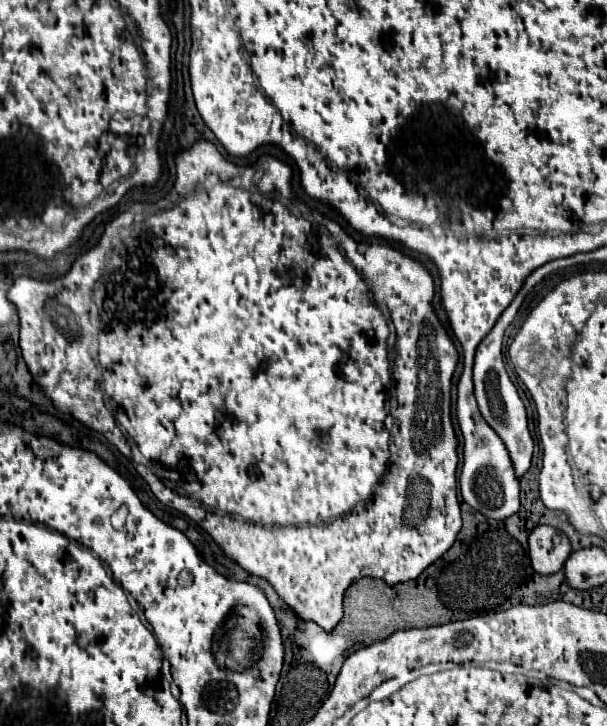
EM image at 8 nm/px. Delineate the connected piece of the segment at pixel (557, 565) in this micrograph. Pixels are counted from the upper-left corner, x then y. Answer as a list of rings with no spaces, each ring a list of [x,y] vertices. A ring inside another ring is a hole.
[[[537,526],[529,534],[529,560],[531,568],[537,574],[549,576],[563,568],[565,560],[569,558],[571,548],[567,536],[559,534],[551,526]]]

